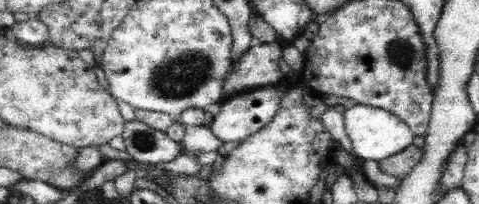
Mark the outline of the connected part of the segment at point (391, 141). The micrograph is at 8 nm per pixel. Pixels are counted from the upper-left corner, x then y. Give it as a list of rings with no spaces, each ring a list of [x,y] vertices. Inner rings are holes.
[[[359,103],[345,109],[344,127],[352,142],[353,156],[360,162],[372,160],[379,163],[381,160],[387,160],[391,156],[404,152],[409,145],[413,145],[413,138],[416,136],[412,128],[394,112]]]

